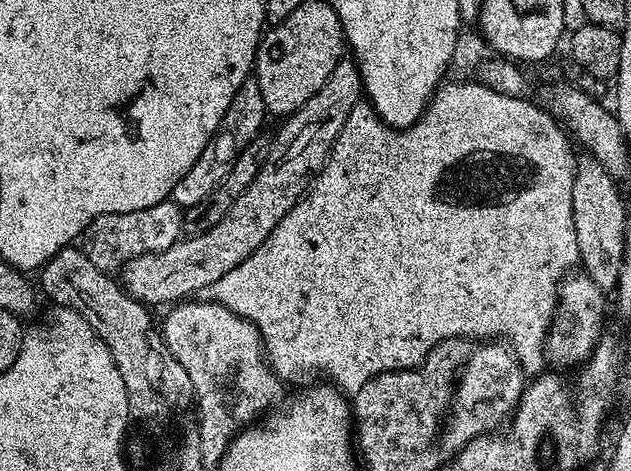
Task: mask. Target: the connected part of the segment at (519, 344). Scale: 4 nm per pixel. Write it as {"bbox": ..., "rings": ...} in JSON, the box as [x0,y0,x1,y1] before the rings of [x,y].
{"bbox":[207,79,581,395],"rings":[[[476,79],[457,81],[454,85],[445,83],[434,93],[425,114],[415,124],[407,129],[392,129],[377,116],[372,105],[358,103],[353,113],[347,115],[344,130],[339,131],[329,157],[320,175],[309,186],[308,193],[287,211],[287,215],[283,215],[275,231],[271,231],[269,238],[251,256],[243,259],[239,267],[231,267],[231,271],[207,289],[208,296],[235,311],[235,315],[246,317],[261,332],[266,358],[278,377],[288,379],[296,373],[321,372],[325,376],[322,378],[328,379],[346,395],[357,393],[363,383],[380,373],[416,369],[436,345],[456,337],[474,341],[504,339],[516,353],[517,362],[526,374],[540,374],[547,365],[545,338],[549,336],[549,325],[557,312],[557,291],[581,260],[571,209],[578,154],[573,153],[575,145],[570,134],[552,113],[540,104],[521,105],[518,109],[517,104],[518,98],[504,97]]]}

